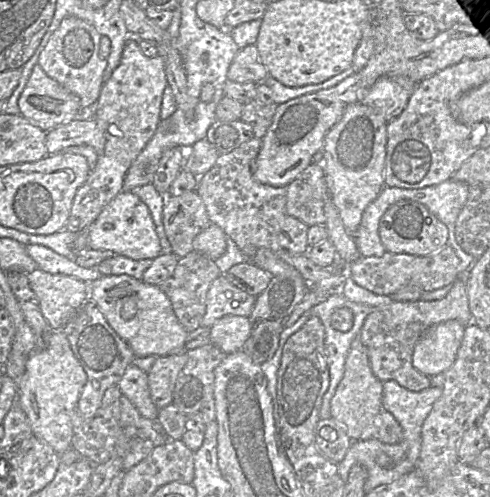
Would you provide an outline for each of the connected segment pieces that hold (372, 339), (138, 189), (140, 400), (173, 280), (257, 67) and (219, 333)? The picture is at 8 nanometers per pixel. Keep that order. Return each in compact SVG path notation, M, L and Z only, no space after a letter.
M457 278L449 293L440 300L393 301L375 308L365 319L360 340L367 349L371 370L380 381L394 380L408 390L419 392L430 387L431 383L430 377L420 373L412 365L412 355L417 341L434 325L456 320L466 327L472 324L472 319L466 285Z
M152 183L136 186L131 192L136 194L148 206L160 241L162 254L171 254L172 247L165 235L163 225L163 209L167 201L167 196L170 195L159 193Z
M129 365L117 384L122 395L127 397L146 419L156 420L159 409L153 403L148 385L148 375L134 365Z
M194 251L180 258L173 274L158 285L170 299L176 317L188 333L201 326L206 311L208 290L220 273L219 267L214 260Z
M248 45L238 51L227 74L229 81L260 83L268 77L268 71L259 59L256 45Z
M226 315L211 326L210 343L230 355L243 348L251 330L249 317Z

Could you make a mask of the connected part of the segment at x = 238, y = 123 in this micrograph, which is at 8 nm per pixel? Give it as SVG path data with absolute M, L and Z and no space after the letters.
M216 120L207 133L207 140L219 155L232 152L253 137L253 125L242 120Z

